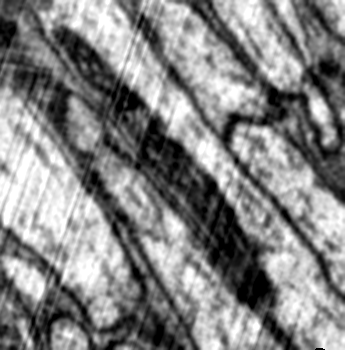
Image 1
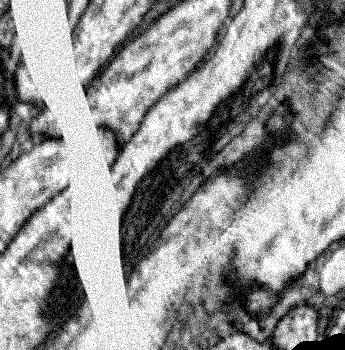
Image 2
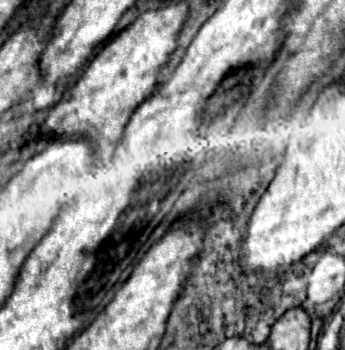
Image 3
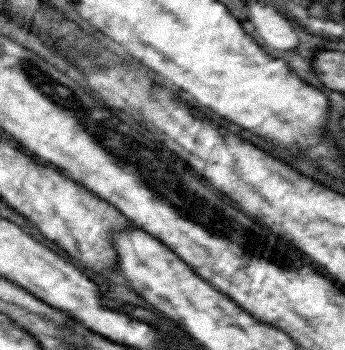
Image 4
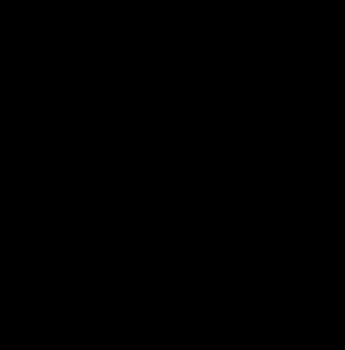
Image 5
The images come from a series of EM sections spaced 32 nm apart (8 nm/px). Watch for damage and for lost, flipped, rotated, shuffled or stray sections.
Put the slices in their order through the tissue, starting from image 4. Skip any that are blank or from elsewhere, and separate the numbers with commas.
4, 1, 2, 3

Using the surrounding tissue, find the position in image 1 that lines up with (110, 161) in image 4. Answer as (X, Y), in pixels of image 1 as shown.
(156, 113)

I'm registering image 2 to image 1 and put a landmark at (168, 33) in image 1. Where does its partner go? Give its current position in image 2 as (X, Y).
(208, 28)

